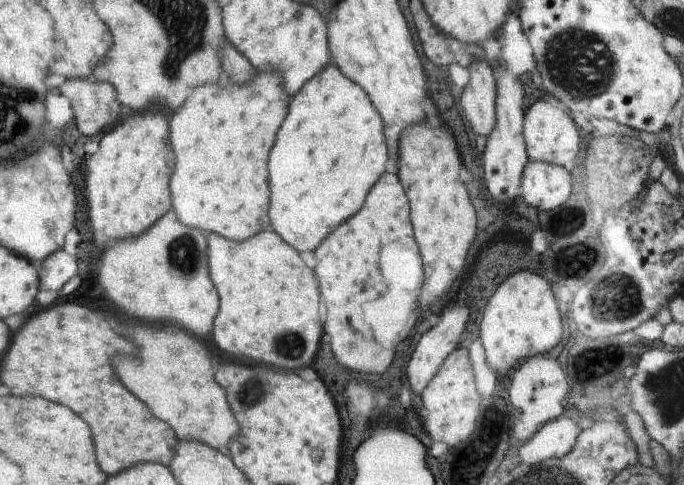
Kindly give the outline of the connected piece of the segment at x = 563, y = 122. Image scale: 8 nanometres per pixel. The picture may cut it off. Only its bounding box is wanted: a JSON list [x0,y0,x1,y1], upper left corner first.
[523,100,580,166]

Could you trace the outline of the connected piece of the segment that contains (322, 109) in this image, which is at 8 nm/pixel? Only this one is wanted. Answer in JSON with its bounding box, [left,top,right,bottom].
[268,63,389,252]

